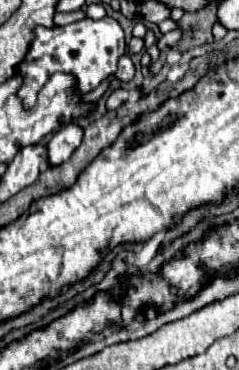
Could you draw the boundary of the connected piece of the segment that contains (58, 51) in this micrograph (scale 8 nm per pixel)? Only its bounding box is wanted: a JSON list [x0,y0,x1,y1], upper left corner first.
[18,16,126,108]

